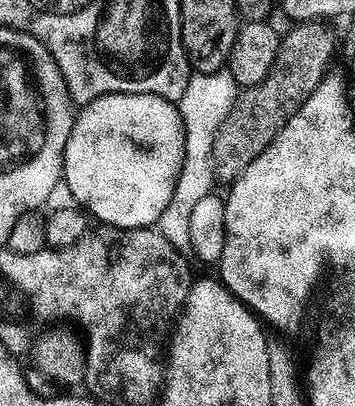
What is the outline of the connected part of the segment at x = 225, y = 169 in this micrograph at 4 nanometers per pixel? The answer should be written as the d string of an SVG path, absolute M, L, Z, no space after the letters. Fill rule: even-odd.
M321 20L290 25L290 30L284 31L279 52L275 52L275 64L271 64L271 72L267 72L267 76L263 76L259 84L244 87L238 93L236 102L233 103L225 122L218 128L214 140L212 160L218 183L231 184L239 178L247 164L251 164L251 160L255 160L255 156L259 156L259 152L263 152L263 148L267 148L271 140L275 140L275 136L285 127L287 120L295 116L295 112L307 100L307 96L315 92L315 88L327 73L329 57L333 54L333 34L325 26L328 25Z

